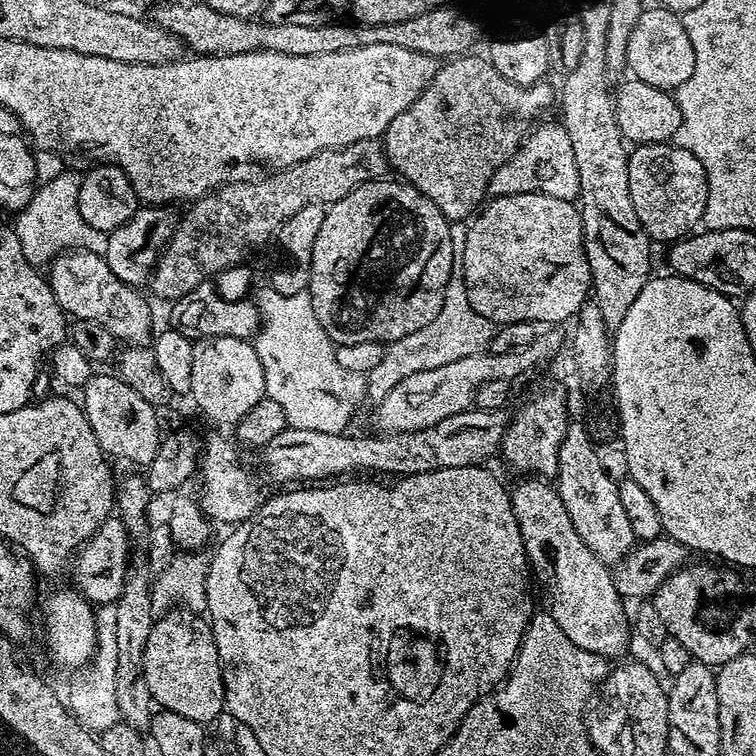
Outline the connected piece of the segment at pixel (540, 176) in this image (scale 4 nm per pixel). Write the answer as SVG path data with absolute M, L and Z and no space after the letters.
M563 123L540 124L529 131L520 148L498 170L488 183L493 197L510 194L541 192L547 196L557 196L559 200L575 201L580 195L578 166L574 162L574 146L570 146L570 134L566 134Z

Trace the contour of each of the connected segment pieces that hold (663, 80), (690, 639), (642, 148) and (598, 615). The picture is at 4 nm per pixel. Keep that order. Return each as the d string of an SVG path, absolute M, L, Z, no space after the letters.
M661 6L645 7L634 34L630 34L627 67L632 67L631 75L650 86L665 90L675 90L694 74L694 46L690 46L690 34L683 19L677 13Z
M716 562L692 563L685 563L684 567L665 578L650 601L658 608L669 637L682 642L695 663L719 666L749 651L752 628L748 625L744 588L731 567Z
M674 142L635 145L628 153L628 173L630 202L634 202L638 222L653 241L675 242L689 235L703 221L708 175L690 150L679 148Z
M524 478L520 485L511 489L512 509L518 522L518 530L522 534L524 552L528 556L531 575L537 585L544 584L544 596L548 599L546 610L558 622L562 634L574 642L574 646L583 652L593 652L598 658L620 656L628 648L630 638L630 616L624 613L625 601L614 586L612 568L596 557L594 550L578 538L578 530L574 530L574 522L570 522L570 514L566 514L566 506L562 506L562 498L555 487L544 478Z

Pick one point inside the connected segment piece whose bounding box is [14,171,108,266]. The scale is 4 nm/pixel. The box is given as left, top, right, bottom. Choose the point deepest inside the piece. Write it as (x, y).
(51, 223)

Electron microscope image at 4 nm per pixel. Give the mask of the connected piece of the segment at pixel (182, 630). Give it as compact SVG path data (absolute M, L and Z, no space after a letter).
M183 606L169 610L155 621L150 630L149 641L144 652L144 676L153 701L163 711L182 714L205 726L211 725L216 717L225 711L224 676L220 672L220 659L214 642L211 623L203 615Z

